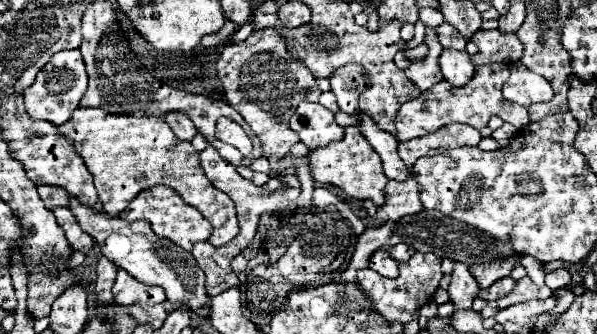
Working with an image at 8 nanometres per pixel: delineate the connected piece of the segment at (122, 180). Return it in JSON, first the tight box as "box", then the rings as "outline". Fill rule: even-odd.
{"box":[59,108,239,246],"outline":[[[77,108],[73,116],[59,126],[59,132],[75,142],[75,150],[81,154],[87,170],[93,174],[99,200],[103,202],[107,214],[117,216],[141,190],[163,184],[177,190],[187,204],[195,206],[213,224],[213,236],[209,238],[213,246],[223,246],[237,236],[239,226],[233,200],[207,180],[199,164],[199,152],[193,148],[191,142],[177,140],[177,136],[173,136],[173,130],[169,128],[169,124],[165,124],[161,116],[125,116],[125,114],[109,114],[99,108]]]}

